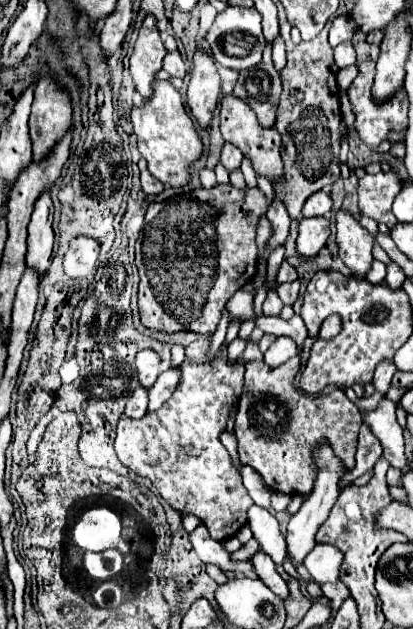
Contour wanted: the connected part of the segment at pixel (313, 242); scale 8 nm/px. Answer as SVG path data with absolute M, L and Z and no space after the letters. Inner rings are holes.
M325 216L303 218L299 222L297 252L301 256L315 256L329 238L329 220Z

